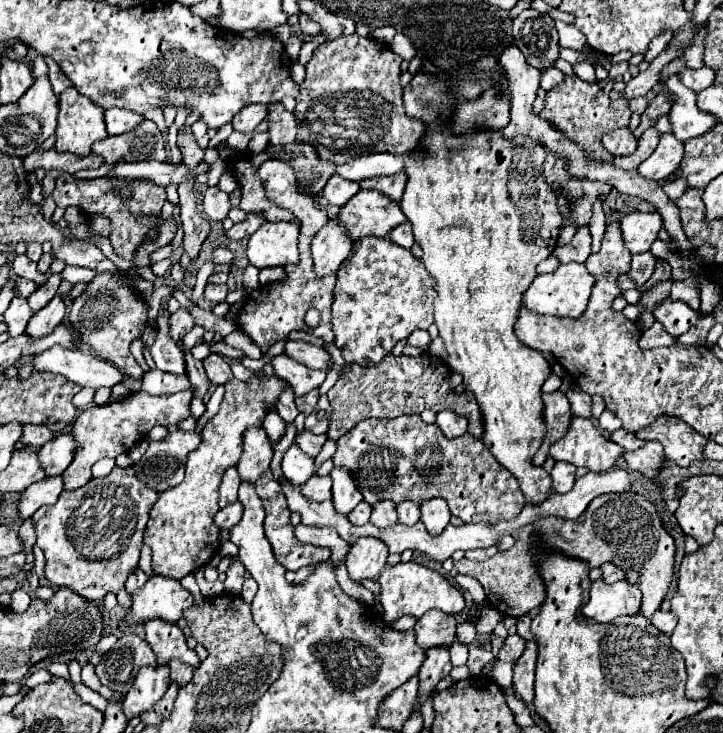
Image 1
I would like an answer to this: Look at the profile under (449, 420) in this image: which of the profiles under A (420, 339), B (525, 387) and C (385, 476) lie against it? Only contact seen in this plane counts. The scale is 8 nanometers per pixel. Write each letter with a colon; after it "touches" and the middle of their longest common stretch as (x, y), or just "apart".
A: apart
B: apart
C: touches (446, 436)

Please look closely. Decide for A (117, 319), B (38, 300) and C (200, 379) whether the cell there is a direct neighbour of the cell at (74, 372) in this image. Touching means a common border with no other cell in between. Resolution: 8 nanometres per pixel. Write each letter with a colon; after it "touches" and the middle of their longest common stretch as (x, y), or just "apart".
A: touches (108, 361)
B: apart
C: apart

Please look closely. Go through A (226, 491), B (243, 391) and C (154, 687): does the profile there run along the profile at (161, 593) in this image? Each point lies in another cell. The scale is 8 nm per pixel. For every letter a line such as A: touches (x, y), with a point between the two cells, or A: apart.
A: apart
B: touches (167, 576)
C: apart

